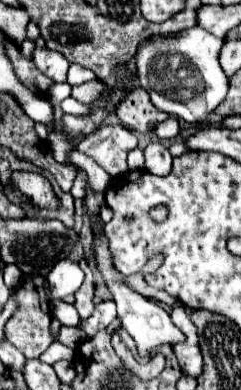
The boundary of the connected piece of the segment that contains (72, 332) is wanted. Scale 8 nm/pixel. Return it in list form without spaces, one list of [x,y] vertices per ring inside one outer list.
[[[62,326],[57,340],[64,345],[76,350],[84,338],[82,333],[76,327]]]

